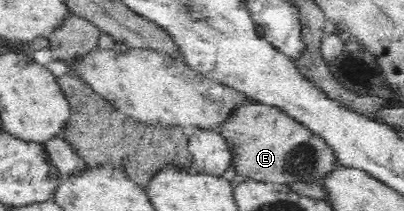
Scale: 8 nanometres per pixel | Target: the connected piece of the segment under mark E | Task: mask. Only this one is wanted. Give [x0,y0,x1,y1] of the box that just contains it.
[221,101,342,186]

